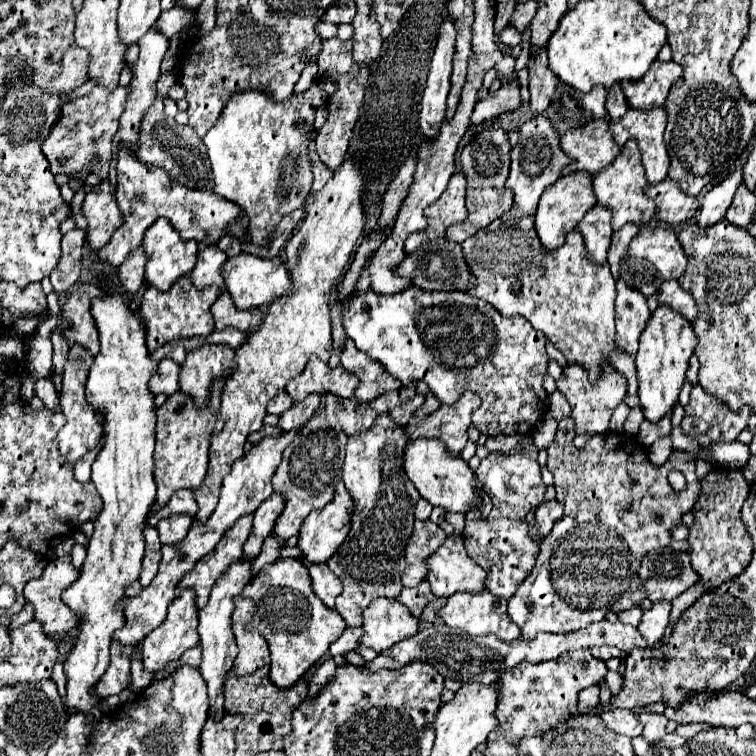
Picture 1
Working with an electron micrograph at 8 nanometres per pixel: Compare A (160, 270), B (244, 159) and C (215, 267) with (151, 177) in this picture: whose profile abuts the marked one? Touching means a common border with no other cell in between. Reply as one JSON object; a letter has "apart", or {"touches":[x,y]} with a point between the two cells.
{"A":{"touches":[172,227]},"B":{"touches":[232,203]},"C":{"touches":[207,244]}}

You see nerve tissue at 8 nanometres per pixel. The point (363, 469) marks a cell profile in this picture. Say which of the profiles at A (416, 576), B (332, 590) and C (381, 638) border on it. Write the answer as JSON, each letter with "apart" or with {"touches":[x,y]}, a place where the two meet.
{"A":{"touches":[404,554]},"B":{"touches":[338,579]},"C":{"touches":[371,603]}}

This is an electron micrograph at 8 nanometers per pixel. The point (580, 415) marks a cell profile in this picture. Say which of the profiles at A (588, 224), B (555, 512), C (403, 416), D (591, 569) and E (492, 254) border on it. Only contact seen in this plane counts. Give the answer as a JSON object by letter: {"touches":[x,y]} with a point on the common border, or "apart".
{"A":"apart","B":"apart","C":"apart","D":{"touches":[574,424]},"E":{"touches":[587,371]}}

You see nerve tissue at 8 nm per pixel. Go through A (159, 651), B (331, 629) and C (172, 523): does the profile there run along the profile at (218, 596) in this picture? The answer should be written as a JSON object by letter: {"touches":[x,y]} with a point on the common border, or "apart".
{"A":{"touches":[197,627]},"B":{"touches":[245,585]},"C":"apart"}

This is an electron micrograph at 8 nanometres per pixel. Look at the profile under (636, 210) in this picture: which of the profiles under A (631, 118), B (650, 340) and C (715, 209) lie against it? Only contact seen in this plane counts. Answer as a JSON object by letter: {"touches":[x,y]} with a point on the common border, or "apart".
{"A":{"touches":[640,155]},"B":"apart","C":"apart"}

